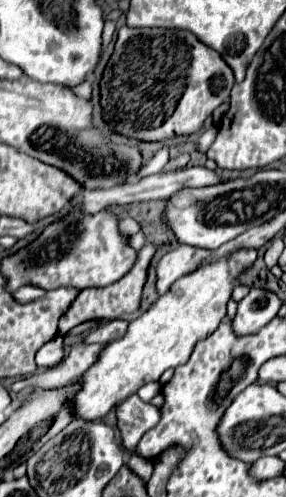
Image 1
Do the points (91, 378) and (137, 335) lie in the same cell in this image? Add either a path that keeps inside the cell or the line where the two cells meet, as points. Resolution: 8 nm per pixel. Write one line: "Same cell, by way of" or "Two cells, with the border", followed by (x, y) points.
Same cell, by way of (90, 377), (113, 356)

